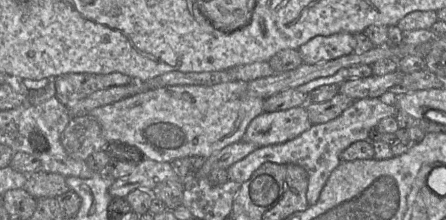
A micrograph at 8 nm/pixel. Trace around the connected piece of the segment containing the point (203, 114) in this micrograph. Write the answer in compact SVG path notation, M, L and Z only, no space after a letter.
M233 80L228 82L222 82L215 85L171 85L166 87L159 87L154 89L145 90L133 96L121 99L114 103L95 108L89 113L93 116L101 126L102 134L108 142L121 142L136 147L143 154L144 158L152 159L158 162L173 162L174 160L181 159L190 156L201 156L203 158L210 157L213 153L216 153L230 145L232 143L242 140L246 129L250 122L264 112L264 99L255 95L250 95L248 91L248 82L243 80Z

